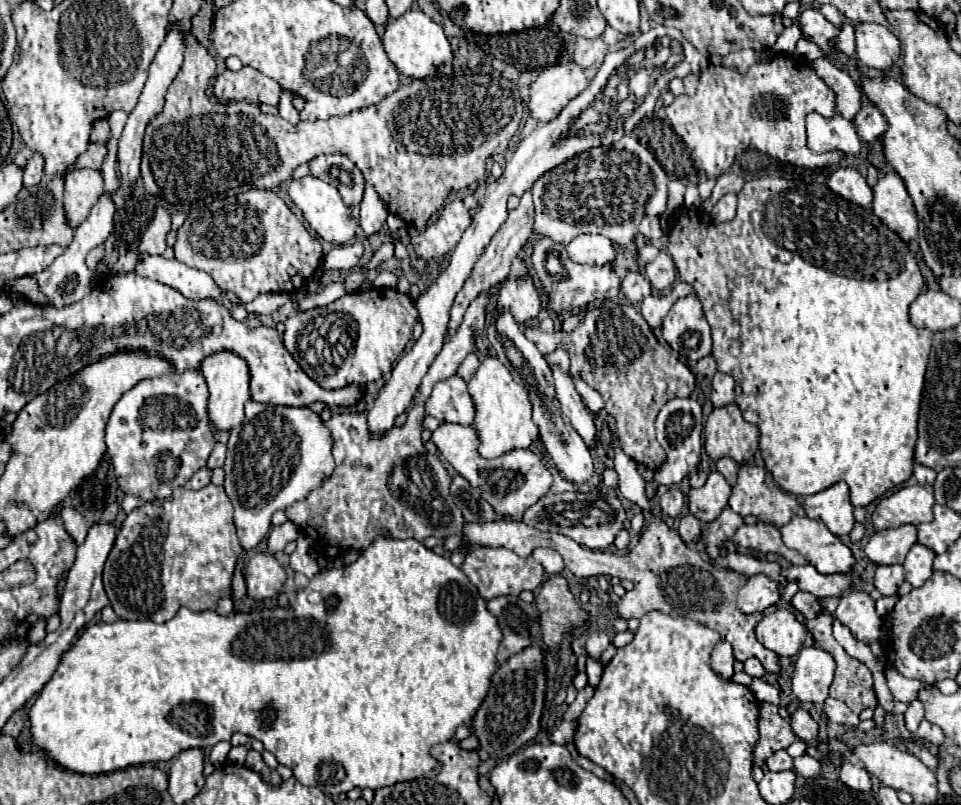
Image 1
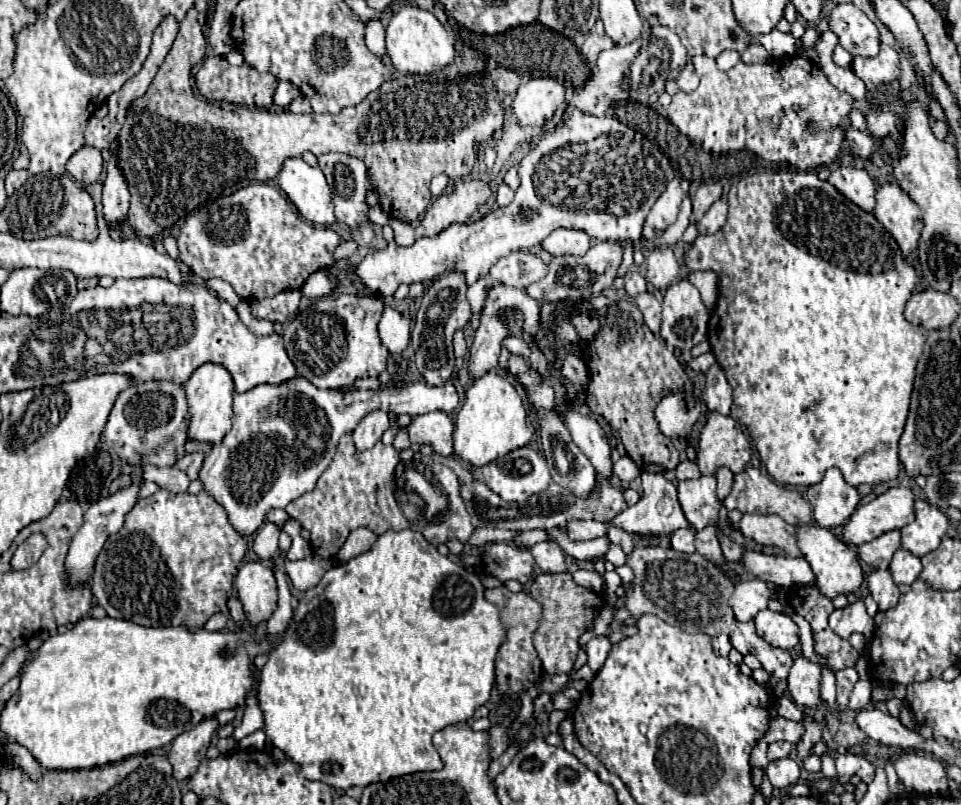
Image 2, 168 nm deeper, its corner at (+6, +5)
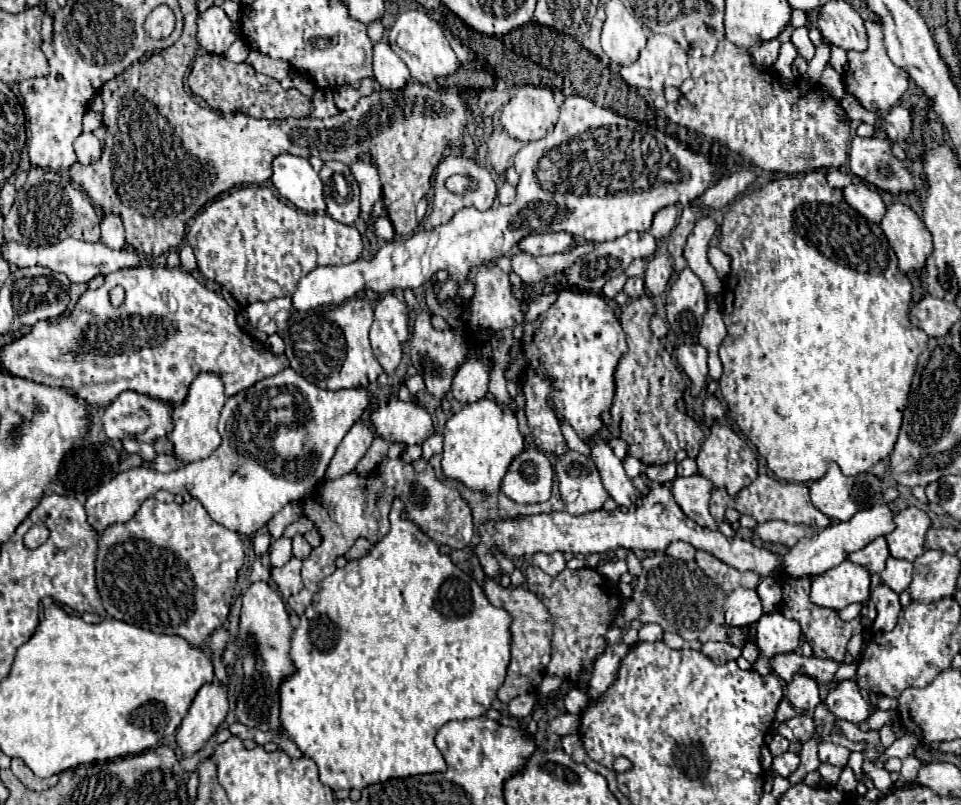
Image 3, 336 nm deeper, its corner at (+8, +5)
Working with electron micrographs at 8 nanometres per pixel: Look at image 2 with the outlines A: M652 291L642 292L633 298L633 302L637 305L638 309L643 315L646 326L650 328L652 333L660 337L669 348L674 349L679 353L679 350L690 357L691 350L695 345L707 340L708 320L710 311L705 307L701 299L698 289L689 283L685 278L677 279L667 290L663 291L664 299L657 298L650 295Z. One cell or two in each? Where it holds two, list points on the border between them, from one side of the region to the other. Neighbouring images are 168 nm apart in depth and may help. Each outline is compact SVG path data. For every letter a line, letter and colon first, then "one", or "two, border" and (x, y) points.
A: two, border (660, 299), (660, 317), (658, 334)

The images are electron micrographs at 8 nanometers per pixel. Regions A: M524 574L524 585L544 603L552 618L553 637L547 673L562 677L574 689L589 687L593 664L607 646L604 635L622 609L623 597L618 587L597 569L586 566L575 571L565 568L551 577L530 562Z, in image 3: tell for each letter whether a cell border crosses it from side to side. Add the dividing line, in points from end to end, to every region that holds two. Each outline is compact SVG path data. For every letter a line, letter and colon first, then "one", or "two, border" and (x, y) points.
A: one

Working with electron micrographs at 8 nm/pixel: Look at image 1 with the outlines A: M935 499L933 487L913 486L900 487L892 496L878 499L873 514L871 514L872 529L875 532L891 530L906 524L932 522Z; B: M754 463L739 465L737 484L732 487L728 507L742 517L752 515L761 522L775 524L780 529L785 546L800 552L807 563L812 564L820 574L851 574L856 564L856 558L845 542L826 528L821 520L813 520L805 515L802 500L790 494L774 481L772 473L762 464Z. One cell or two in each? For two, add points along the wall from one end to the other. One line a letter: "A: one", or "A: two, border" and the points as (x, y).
A: one
B: two, border (804, 516), (795, 515), (787, 523), (779, 527)

